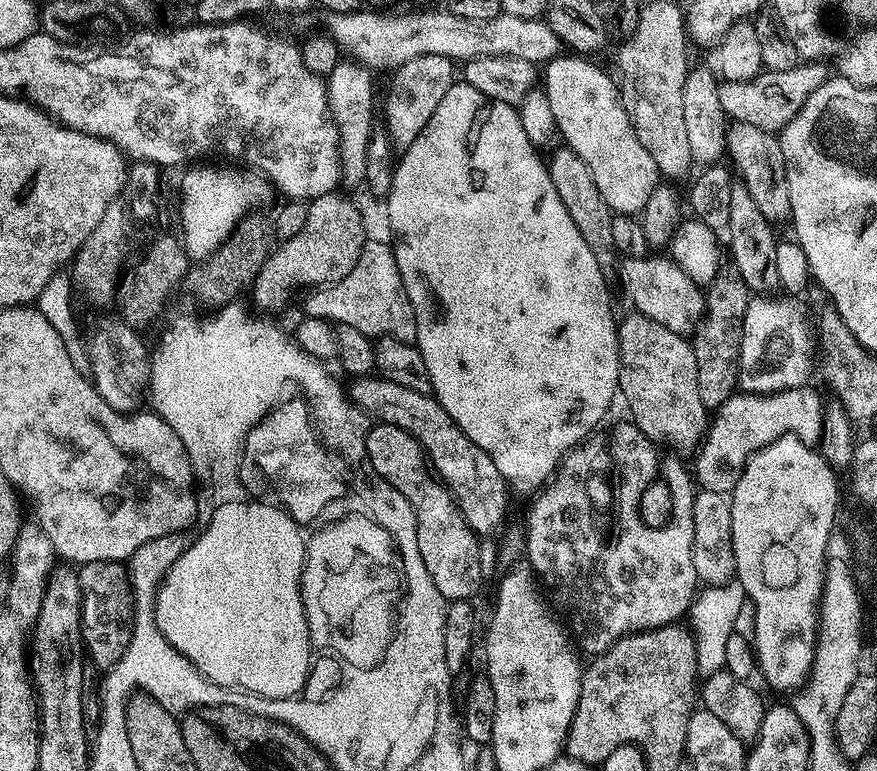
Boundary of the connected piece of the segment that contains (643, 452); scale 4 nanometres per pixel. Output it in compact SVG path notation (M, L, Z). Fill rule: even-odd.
M625 422L625 424L620 424L614 427L608 434L602 434L603 432L595 433L592 437L589 437L588 440L584 441L584 443L580 445L576 445L568 455L561 460L559 468L557 468L555 474L553 475L552 479L546 484L543 490L533 499L535 500L531 510L530 516L528 518L528 528L526 527L525 533L525 555L527 563L529 563L532 567L532 571L535 572L537 577L541 580L543 587L550 592L548 593L551 605L557 610L561 612L568 618L566 619L569 631L577 644L577 647L583 652L583 650L590 654L589 656L597 656L603 652L608 651L610 646L614 645L619 641L622 637L626 635L632 635L633 632L641 632L641 631L648 631L654 628L661 628L662 625L668 625L677 623L681 618L680 616L684 613L684 615L691 609L691 604L695 599L695 595L698 591L699 580L697 578L697 571L694 569L694 558L693 558L693 540L694 540L694 518L693 518L693 510L690 506L678 506L672 512L670 522L664 527L650 527L646 526L645 522L642 521L641 516L641 496L644 490L646 490L647 486L649 486L652 480L657 479L658 471L660 468L660 455L658 456L657 452L658 448L657 445L652 443L652 440L646 438L644 434L642 434L639 427L631 422Z

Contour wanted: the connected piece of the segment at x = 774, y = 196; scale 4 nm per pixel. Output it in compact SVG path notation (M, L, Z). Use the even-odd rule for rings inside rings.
M735 123L728 132L728 156L738 166L741 179L747 186L754 202L766 219L773 224L784 223L791 217L790 186L786 177L786 160L779 137L758 126Z

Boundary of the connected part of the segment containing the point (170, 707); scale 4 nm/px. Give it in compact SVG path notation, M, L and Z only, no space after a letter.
M183 532L163 534L160 538L153 538L147 542L146 553L135 557L127 565L128 577L132 582L132 596L136 599L136 615L132 627L130 646L126 646L126 654L113 668L107 669L104 685L100 688L100 704L104 708L113 708L116 714L123 713L125 703L135 690L141 690L164 707L167 712L180 714L185 709L191 710L201 703L198 694L211 689L211 681L192 665L166 638L153 632L155 624L152 616L152 608L156 596L160 592L160 586L164 582L168 571L182 558L182 554L190 543L189 537Z

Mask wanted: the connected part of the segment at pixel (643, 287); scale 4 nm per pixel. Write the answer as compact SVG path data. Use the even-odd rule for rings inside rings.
M649 254L640 260L625 259L623 264L622 280L636 307L633 309L646 318L654 318L654 322L662 322L662 326L666 326L666 330L674 330L674 334L691 337L704 319L706 309L706 296L701 285L694 283L682 266L664 254Z

